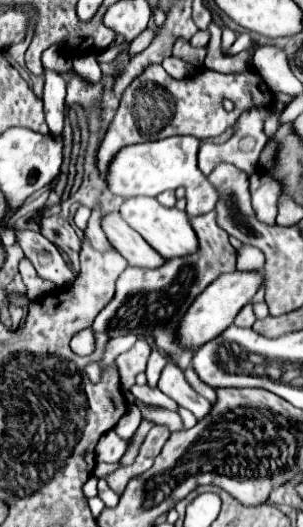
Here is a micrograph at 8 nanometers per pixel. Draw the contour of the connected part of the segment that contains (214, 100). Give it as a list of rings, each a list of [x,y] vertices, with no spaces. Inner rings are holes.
[[[153,64],[139,78],[135,78],[125,90],[119,110],[109,124],[109,130],[101,142],[97,154],[97,168],[101,176],[109,170],[115,154],[131,144],[141,144],[145,140],[161,140],[177,134],[189,134],[199,140],[219,136],[225,128],[233,126],[237,116],[251,106],[269,106],[273,100],[267,86],[261,82],[259,74],[247,68],[241,74],[219,74],[213,70],[199,70],[195,78],[175,80],[159,64]],[[229,98],[235,102],[233,112],[225,112],[221,100]]]

